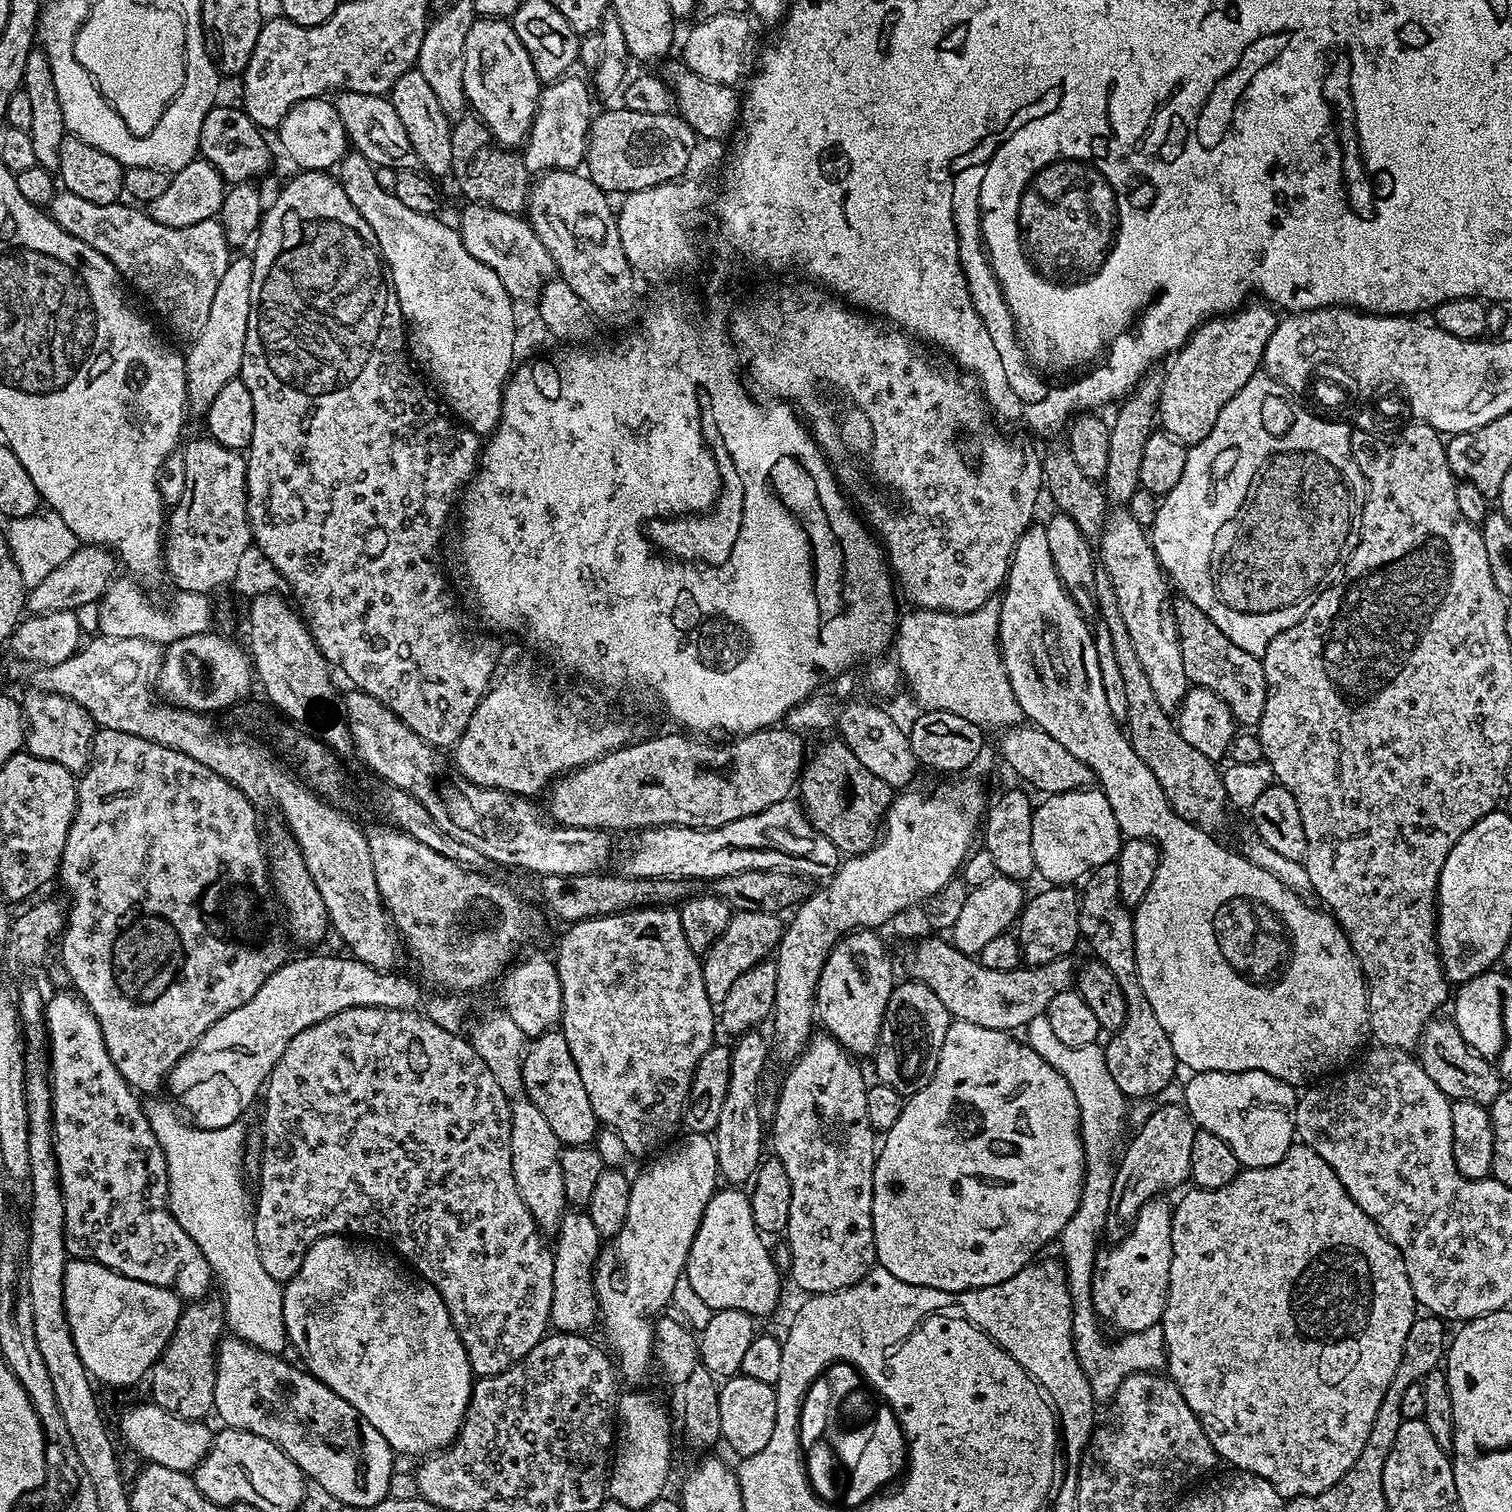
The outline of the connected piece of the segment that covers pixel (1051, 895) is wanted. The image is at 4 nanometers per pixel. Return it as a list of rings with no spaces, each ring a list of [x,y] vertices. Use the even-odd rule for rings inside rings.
[[[1053,885],[1044,889],[1025,903],[1016,930],[1021,959],[1027,967],[1040,967],[1060,956],[1071,955],[1080,942],[1079,893],[1069,885]]]

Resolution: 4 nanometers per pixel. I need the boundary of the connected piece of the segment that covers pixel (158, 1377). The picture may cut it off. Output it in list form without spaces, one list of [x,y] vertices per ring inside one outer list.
[[[212,1299],[189,1303],[181,1311],[172,1340],[152,1365],[151,1403],[178,1418],[203,1421],[214,1408],[216,1353],[226,1332],[226,1319],[223,1299]]]

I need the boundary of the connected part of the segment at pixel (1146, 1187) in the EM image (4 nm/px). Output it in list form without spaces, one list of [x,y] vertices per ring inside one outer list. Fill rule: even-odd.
[[[1164,1105],[1154,1107],[1152,1113],[1144,1120],[1144,1125],[1136,1132],[1136,1137],[1127,1141],[1116,1169],[1116,1186],[1118,1191],[1114,1196],[1114,1216],[1125,1222],[1135,1220],[1136,1216],[1146,1206],[1146,1202],[1157,1199],[1161,1194],[1168,1194],[1171,1188],[1179,1186],[1192,1175],[1190,1170],[1190,1150],[1194,1150],[1194,1138],[1198,1131],[1196,1123],[1187,1108],[1181,1105]]]

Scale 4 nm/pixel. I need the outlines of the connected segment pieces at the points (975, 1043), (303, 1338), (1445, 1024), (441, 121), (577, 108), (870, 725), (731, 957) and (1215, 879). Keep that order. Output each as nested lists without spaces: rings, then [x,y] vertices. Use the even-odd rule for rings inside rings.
[[[953,1019],[949,1023],[946,1030],[946,1042],[942,1042],[942,1050],[938,1058],[938,1066],[934,1070],[934,1078],[930,1078],[930,1082],[922,1090],[918,1090],[918,1094],[907,1097],[904,1101],[904,1109],[898,1116],[898,1120],[894,1122],[893,1128],[883,1133],[882,1143],[879,1145],[876,1154],[876,1165],[874,1166],[874,1202],[872,1203],[872,1221],[874,1222],[874,1246],[876,1247],[876,1264],[885,1268],[888,1275],[898,1278],[902,1282],[910,1282],[914,1286],[926,1286],[931,1288],[933,1293],[953,1292],[959,1294],[962,1292],[971,1292],[978,1288],[986,1286],[994,1286],[1006,1282],[1006,1278],[1014,1278],[1014,1274],[1018,1274],[1018,1270],[1027,1268],[1033,1263],[1035,1254],[1039,1248],[1044,1248],[1048,1243],[1055,1241],[1060,1235],[1060,1231],[1066,1226],[1066,1222],[1070,1222],[1070,1218],[1074,1218],[1074,1210],[1078,1210],[1078,1202],[1080,1195],[1084,1189],[1084,1143],[1080,1140],[1080,1111],[1078,1110],[1078,1102],[1074,1098],[1074,1090],[1070,1090],[1070,1082],[1066,1082],[1066,1078],[1062,1078],[1062,1074],[1058,1070],[1054,1070],[1054,1066],[1050,1066],[1050,1062],[1042,1059],[1033,1048],[1029,1048],[1027,1043],[1016,1041],[1015,1035],[999,1032],[998,1030],[990,1030],[986,1026],[974,1026],[974,1022],[966,1022],[965,1020]]]
[[[341,1234],[323,1236],[321,1240],[314,1242],[314,1246],[310,1246],[298,1274],[283,1285],[284,1321],[288,1339],[291,1347],[293,1349],[296,1347],[300,1351],[300,1356],[304,1359],[303,1367],[311,1372],[314,1378],[318,1378],[326,1386],[330,1386],[330,1390],[334,1390],[334,1394],[338,1394],[338,1398],[346,1398],[346,1402],[350,1402],[350,1406],[354,1406],[361,1421],[374,1426],[374,1430],[378,1430],[378,1434],[382,1434],[382,1438],[386,1438],[393,1453],[405,1452],[408,1456],[423,1458],[447,1448],[459,1434],[460,1428],[464,1425],[464,1415],[468,1409],[468,1403],[472,1397],[474,1373],[468,1361],[466,1346],[462,1342],[460,1331],[454,1326],[440,1291],[430,1281],[413,1271],[399,1255],[393,1254],[391,1251],[389,1251],[390,1253],[383,1252],[382,1249],[375,1248],[372,1244],[375,1243],[365,1242],[363,1239],[353,1238],[348,1234]]]
[[[1433,1019],[1424,1028],[1421,1036],[1420,1051],[1422,1050],[1422,1054],[1419,1053],[1418,1059],[1423,1069],[1449,1100],[1475,1100],[1479,1104],[1490,1106],[1504,1089],[1500,1073],[1491,1061],[1468,1047],[1455,1021],[1440,1019]]]
[[[413,70],[402,74],[398,82],[392,88],[390,99],[402,125],[406,128],[407,137],[410,138],[410,145],[413,146],[415,154],[420,159],[420,168],[429,177],[441,178],[451,173],[451,132],[453,125],[448,116],[438,106],[438,97],[434,90],[430,90],[426,78],[422,78],[419,70]]]
[[[565,74],[559,80],[545,83],[541,87],[532,129],[528,132],[527,141],[522,148],[522,157],[529,173],[541,174],[556,168],[576,170],[585,163],[588,127],[592,124],[594,115],[593,93],[585,77],[583,80],[580,76],[572,75]]]
[[[845,703],[841,710],[841,722],[838,725],[839,739],[870,770],[870,774],[878,774],[878,778],[890,785],[893,790],[904,790],[916,776],[918,761],[908,741],[908,732],[900,729],[886,713],[872,704]]]
[[[740,910],[728,921],[724,932],[716,937],[714,943],[702,956],[706,994],[712,1001],[723,1002],[730,986],[734,986],[734,978],[738,978],[746,970],[760,963],[779,945],[782,935],[780,918],[776,914]]]
[[[1044,526],[1027,528],[1022,538],[1016,543],[1016,550],[1012,554],[1012,566],[1008,570],[1006,589],[1001,601],[1000,618],[1000,657],[1004,659],[1004,669],[1010,678],[1010,686],[1014,690],[1014,698],[1018,698],[1018,706],[1024,712],[1024,720],[1031,722],[1040,728],[1054,742],[1062,742],[1078,762],[1086,762],[1090,766],[1093,777],[1098,781],[1099,787],[1109,800],[1113,808],[1114,818],[1121,826],[1132,824],[1133,833],[1143,833],[1151,838],[1156,847],[1160,849],[1160,861],[1158,870],[1154,874],[1154,882],[1150,882],[1150,890],[1146,890],[1146,898],[1134,909],[1134,946],[1136,947],[1136,973],[1138,982],[1150,1002],[1154,1006],[1154,1015],[1158,1022],[1162,1022],[1162,1030],[1166,1030],[1166,1038],[1170,1038],[1170,1046],[1174,1050],[1177,1061],[1184,1064],[1192,1072],[1245,1072],[1246,1070],[1262,1070],[1274,1078],[1293,1086],[1307,1085],[1317,1078],[1329,1075],[1328,1068],[1339,1069],[1347,1065],[1353,1059],[1356,1051],[1361,1051],[1360,1043],[1364,1036],[1369,1035],[1370,1025],[1368,1022],[1368,986],[1364,983],[1364,972],[1360,963],[1356,960],[1356,952],[1352,943],[1348,941],[1348,933],[1344,931],[1339,920],[1327,911],[1319,912],[1319,907],[1307,904],[1294,890],[1288,889],[1282,882],[1278,882],[1273,875],[1254,866],[1239,851],[1231,852],[1223,848],[1215,839],[1213,833],[1196,828],[1190,822],[1186,822],[1172,807],[1168,805],[1168,799],[1164,796],[1162,786],[1158,786],[1158,778],[1134,754],[1132,743],[1127,738],[1122,738],[1121,725],[1110,714],[1110,705],[1106,702],[1106,689],[1102,686],[1102,666],[1098,666],[1098,650],[1096,649],[1096,637],[1093,629],[1088,628],[1089,621],[1083,612],[1072,600],[1071,594],[1064,588],[1060,580],[1058,570],[1054,566],[1054,558],[1050,554],[1050,542],[1048,541],[1048,529]]]

